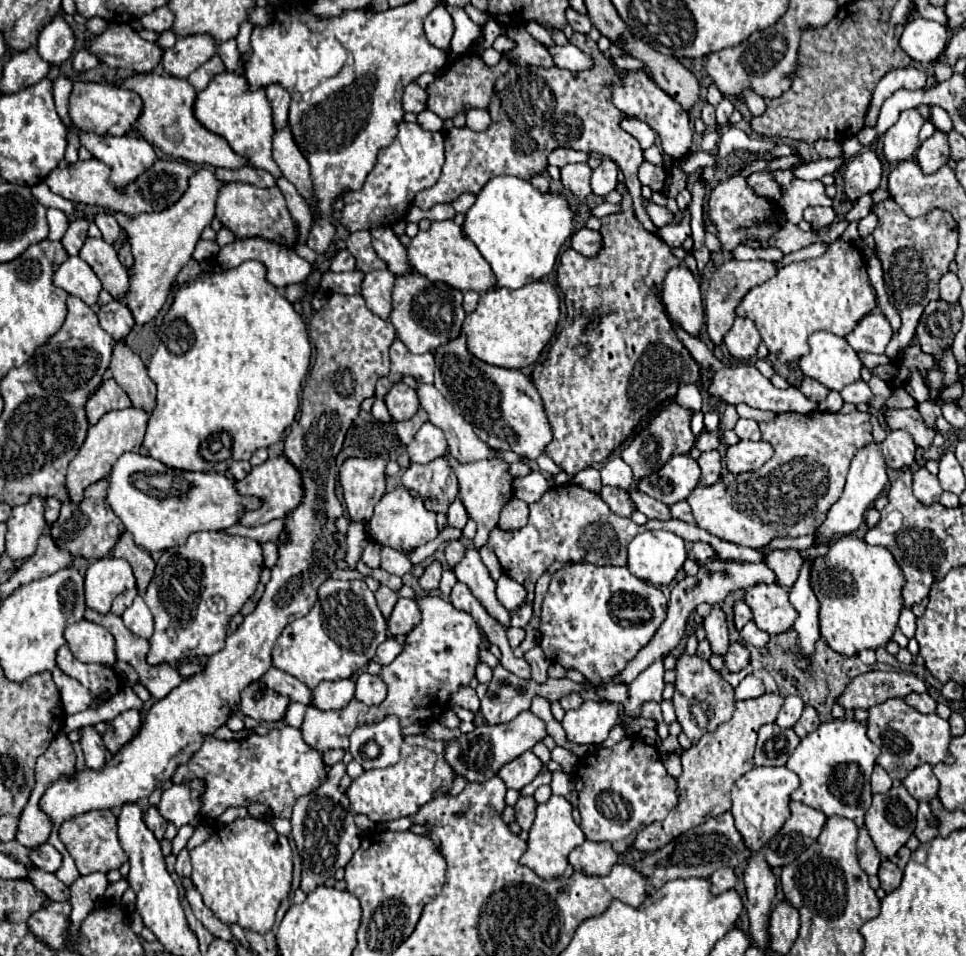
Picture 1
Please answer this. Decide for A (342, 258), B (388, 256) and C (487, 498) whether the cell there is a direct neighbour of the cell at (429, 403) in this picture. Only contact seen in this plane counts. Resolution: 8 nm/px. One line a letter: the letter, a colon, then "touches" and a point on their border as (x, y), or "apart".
A: apart
B: apart
C: touches (477, 460)

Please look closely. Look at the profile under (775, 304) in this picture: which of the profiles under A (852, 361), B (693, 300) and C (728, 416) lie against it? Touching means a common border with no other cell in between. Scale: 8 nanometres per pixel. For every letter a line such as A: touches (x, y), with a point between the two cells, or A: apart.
A: touches (814, 332)
B: apart
C: apart

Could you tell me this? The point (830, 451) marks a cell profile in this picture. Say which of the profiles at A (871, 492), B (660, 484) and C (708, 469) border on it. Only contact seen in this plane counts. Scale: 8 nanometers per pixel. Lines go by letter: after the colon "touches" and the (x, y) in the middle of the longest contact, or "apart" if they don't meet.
A: touches (843, 485)
B: touches (692, 490)
C: touches (715, 481)

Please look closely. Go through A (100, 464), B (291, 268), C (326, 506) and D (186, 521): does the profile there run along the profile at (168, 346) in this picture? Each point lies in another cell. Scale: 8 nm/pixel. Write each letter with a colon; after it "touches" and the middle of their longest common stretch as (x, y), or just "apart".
A: touches (145, 432)
B: touches (261, 264)
C: touches (306, 374)
D: touches (180, 468)

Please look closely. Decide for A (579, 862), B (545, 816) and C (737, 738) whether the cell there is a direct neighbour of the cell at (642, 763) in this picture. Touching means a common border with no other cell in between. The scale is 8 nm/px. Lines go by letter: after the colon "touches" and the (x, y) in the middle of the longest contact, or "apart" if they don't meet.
A: touches (609, 844)
B: touches (583, 832)
C: touches (665, 815)

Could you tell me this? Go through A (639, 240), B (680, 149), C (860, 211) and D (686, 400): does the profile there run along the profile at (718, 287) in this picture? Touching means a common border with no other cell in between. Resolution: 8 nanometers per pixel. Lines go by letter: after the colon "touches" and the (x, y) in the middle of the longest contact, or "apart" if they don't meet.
A: apart
B: apart
C: apart
D: apart

